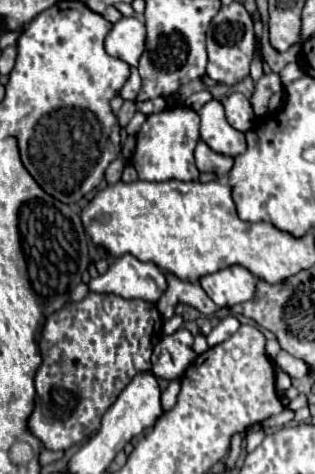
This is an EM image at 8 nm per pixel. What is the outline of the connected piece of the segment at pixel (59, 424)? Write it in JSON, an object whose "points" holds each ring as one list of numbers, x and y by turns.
{"points":[[88,293,82,301,68,301,60,311,46,319,40,355,42,365,36,373,36,407,30,415,30,431,44,443,46,449,68,449,82,443,88,435,100,429,102,415,118,399,124,387,140,371,150,371,150,355,154,343,162,337,162,315,156,311,156,303,144,303,144,299,120,299,118,295]]}

